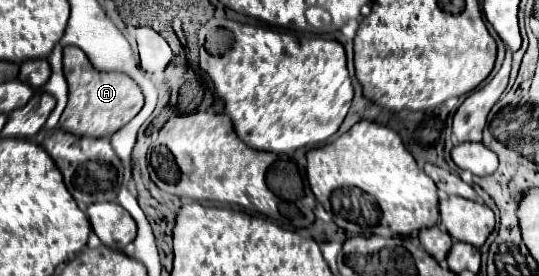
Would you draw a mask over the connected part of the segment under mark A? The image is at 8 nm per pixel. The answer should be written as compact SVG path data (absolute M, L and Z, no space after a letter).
M79 47L63 49L63 71L69 83L69 103L59 119L59 127L67 133L77 137L111 137L143 107L143 93L129 75L97 71Z

